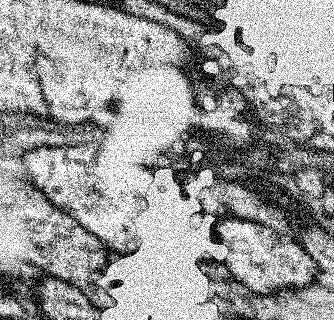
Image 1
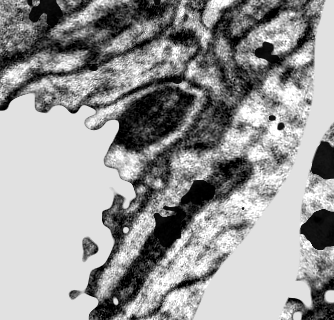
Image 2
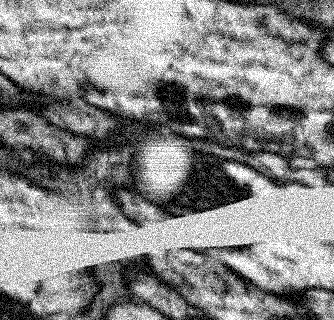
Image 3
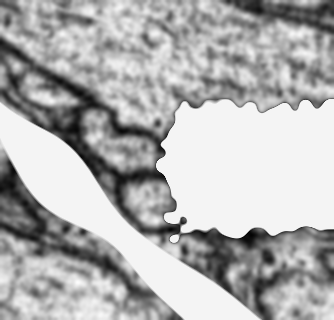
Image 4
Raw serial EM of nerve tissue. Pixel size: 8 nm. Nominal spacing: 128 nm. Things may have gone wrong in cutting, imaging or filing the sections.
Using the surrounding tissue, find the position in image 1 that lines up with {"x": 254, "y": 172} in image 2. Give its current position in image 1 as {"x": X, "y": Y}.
{"x": 97, "y": 91}

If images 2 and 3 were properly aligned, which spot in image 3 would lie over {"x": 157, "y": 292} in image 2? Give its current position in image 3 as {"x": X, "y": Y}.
{"x": 314, "y": 85}

